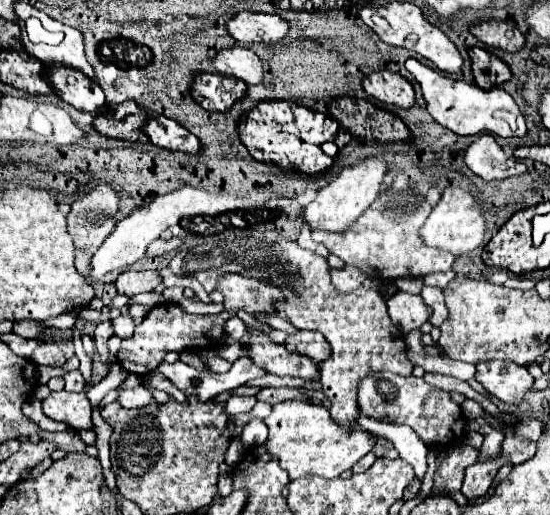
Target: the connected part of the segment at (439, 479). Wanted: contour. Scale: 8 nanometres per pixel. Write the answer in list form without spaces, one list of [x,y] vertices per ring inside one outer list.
[[[452,447],[446,455],[446,459],[440,463],[436,475],[434,475],[434,487],[432,495],[442,495],[442,491],[460,491],[464,469],[478,461],[480,449],[474,447]]]

